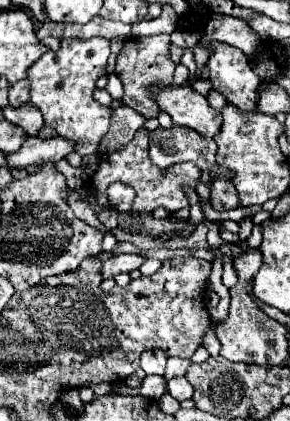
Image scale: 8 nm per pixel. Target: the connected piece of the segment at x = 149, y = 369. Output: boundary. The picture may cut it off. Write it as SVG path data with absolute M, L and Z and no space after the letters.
M146 350L142 352L142 370L146 374L164 374L168 354L164 350Z

